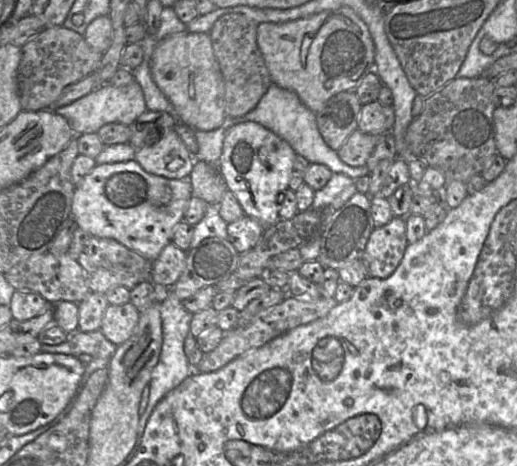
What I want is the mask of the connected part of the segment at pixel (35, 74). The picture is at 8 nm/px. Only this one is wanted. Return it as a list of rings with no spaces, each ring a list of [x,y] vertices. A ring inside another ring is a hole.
[[[48,26],[22,46],[17,71],[18,92],[22,110],[49,109],[61,92],[97,70],[103,53],[93,49],[83,35],[64,26]]]

